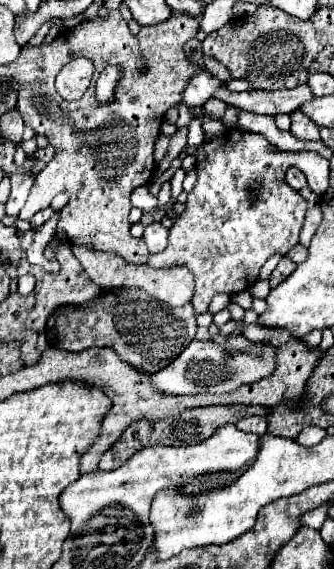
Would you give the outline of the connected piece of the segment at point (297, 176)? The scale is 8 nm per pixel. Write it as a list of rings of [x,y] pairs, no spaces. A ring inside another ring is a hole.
[[[290,169],[288,173],[286,173],[286,183],[294,189],[294,191],[300,191],[304,185],[306,185],[306,177],[304,177],[304,173],[300,171],[300,169]]]

